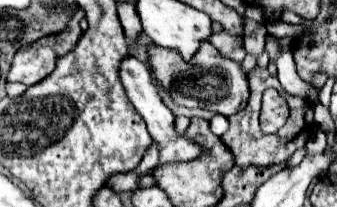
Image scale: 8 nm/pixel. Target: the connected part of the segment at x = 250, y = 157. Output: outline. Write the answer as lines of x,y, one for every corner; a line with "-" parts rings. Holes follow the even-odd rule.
256,66
254,70
248,72
248,82
250,82
250,100
248,100
248,106
228,117
230,127
226,130
226,134
222,136
222,142
226,146
230,146
232,154
236,156
236,166
248,166
248,164
256,164
256,166
272,166
272,164
280,164
284,160
288,160
298,148
302,148
308,138
314,134
316,126
314,126
314,114
312,114
312,108
306,108
306,100
300,98
300,96
290,96
288,92
284,92
284,88
280,86
278,78
272,76
268,72
268,68
260,68
-
264,88
276,88
278,92
282,92
282,96
286,96
286,102
290,106
290,120
278,130
278,134
264,134
260,130
260,124
258,124
258,116
260,116
260,96
264,92

